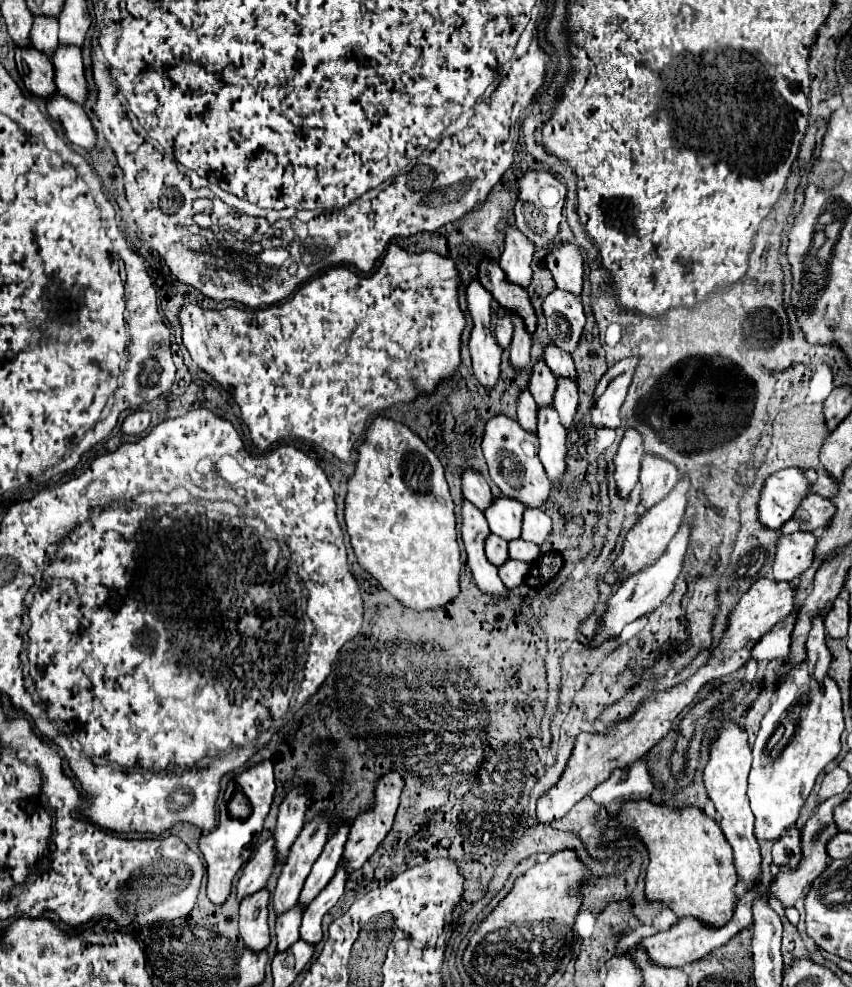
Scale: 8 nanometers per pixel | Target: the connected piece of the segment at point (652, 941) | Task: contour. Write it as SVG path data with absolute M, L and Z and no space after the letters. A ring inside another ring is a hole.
M765 888L759 890L749 890L745 892L733 910L733 916L727 924L715 928L715 926L707 926L705 922L699 922L697 918L681 918L679 922L675 922L669 930L665 932L657 932L649 938L641 940L641 946L647 950L649 958L657 964L657 966L673 966L673 968L683 968L689 962L697 962L699 958L705 958L707 954L711 954L715 948L727 944L737 932L741 932L743 928L751 926L751 902L755 898L759 898L759 894L765 894Z

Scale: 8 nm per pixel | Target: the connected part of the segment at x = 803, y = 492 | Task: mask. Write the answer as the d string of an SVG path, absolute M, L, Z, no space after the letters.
M785 468L771 474L765 480L757 502L759 522L767 530L779 530L807 496L809 486L811 482L799 468Z

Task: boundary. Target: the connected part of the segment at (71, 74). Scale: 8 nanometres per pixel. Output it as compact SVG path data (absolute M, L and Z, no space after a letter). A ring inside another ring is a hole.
M59 44L59 50L55 50L55 58L51 62L55 66L57 90L73 102L83 104L87 98L87 84L83 76L81 50L75 46Z

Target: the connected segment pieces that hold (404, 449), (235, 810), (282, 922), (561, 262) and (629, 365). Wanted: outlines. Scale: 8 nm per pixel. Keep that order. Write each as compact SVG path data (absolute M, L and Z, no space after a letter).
M377 416L369 430L367 430L367 436L363 440L363 444L357 448L359 452L359 458L357 458L357 464L355 464L355 472L353 476L349 478L347 482L347 496L345 496L345 524L347 524L347 532L351 536L351 546L355 550L355 556L359 560L359 564L373 576L379 580L379 584L391 592L405 608L411 608L411 610L417 610L417 612L423 612L423 610L439 610L439 608L445 608L445 604L449 604L455 594L459 594L459 570L461 570L461 564L459 564L459 544L457 544L457 530L455 530L455 514L453 514L453 500L451 500L451 494L449 494L449 488L447 488L447 482L445 482L445 476L443 476L443 466L439 462L439 458L429 450L429 446L415 434L411 432L405 424L401 422L395 422L395 420L389 420L385 416Z
M236 791L233 797L231 798L228 809L234 818L241 818L245 819L251 814L251 806L249 801L247 800L246 796L240 791Z
M295 904L291 910L277 916L275 932L277 932L277 950L287 950L291 944L299 940L299 922L303 918L303 908Z
M553 242L547 248L545 264L551 270L551 276L553 276L555 284L557 284L557 288L569 290L575 296L581 294L583 256L581 256L579 246L571 244L571 242L563 242L563 244Z
M625 358L613 364L597 382L595 404L591 408L591 424L595 428L619 428L619 408L625 402L635 364L637 358Z

